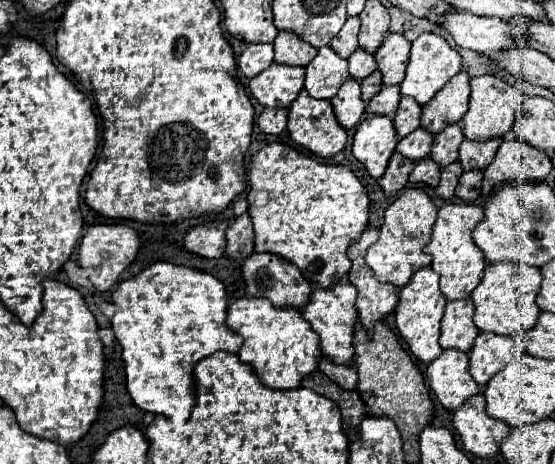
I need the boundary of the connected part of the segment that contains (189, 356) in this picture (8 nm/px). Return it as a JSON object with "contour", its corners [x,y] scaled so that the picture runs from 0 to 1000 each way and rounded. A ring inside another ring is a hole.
{"contour":[[[276,565],[272,573],[258,578],[247,595],[214,608],[200,647],[204,655],[214,659],[200,690],[200,703],[211,737],[222,750],[229,841],[240,866],[261,888],[297,892],[301,901],[315,905],[337,905],[351,866],[351,832],[344,815],[348,789],[362,772],[391,754],[427,759],[434,746],[434,724],[427,724],[405,698],[409,685],[405,616],[384,591],[366,582],[308,565]]]}

